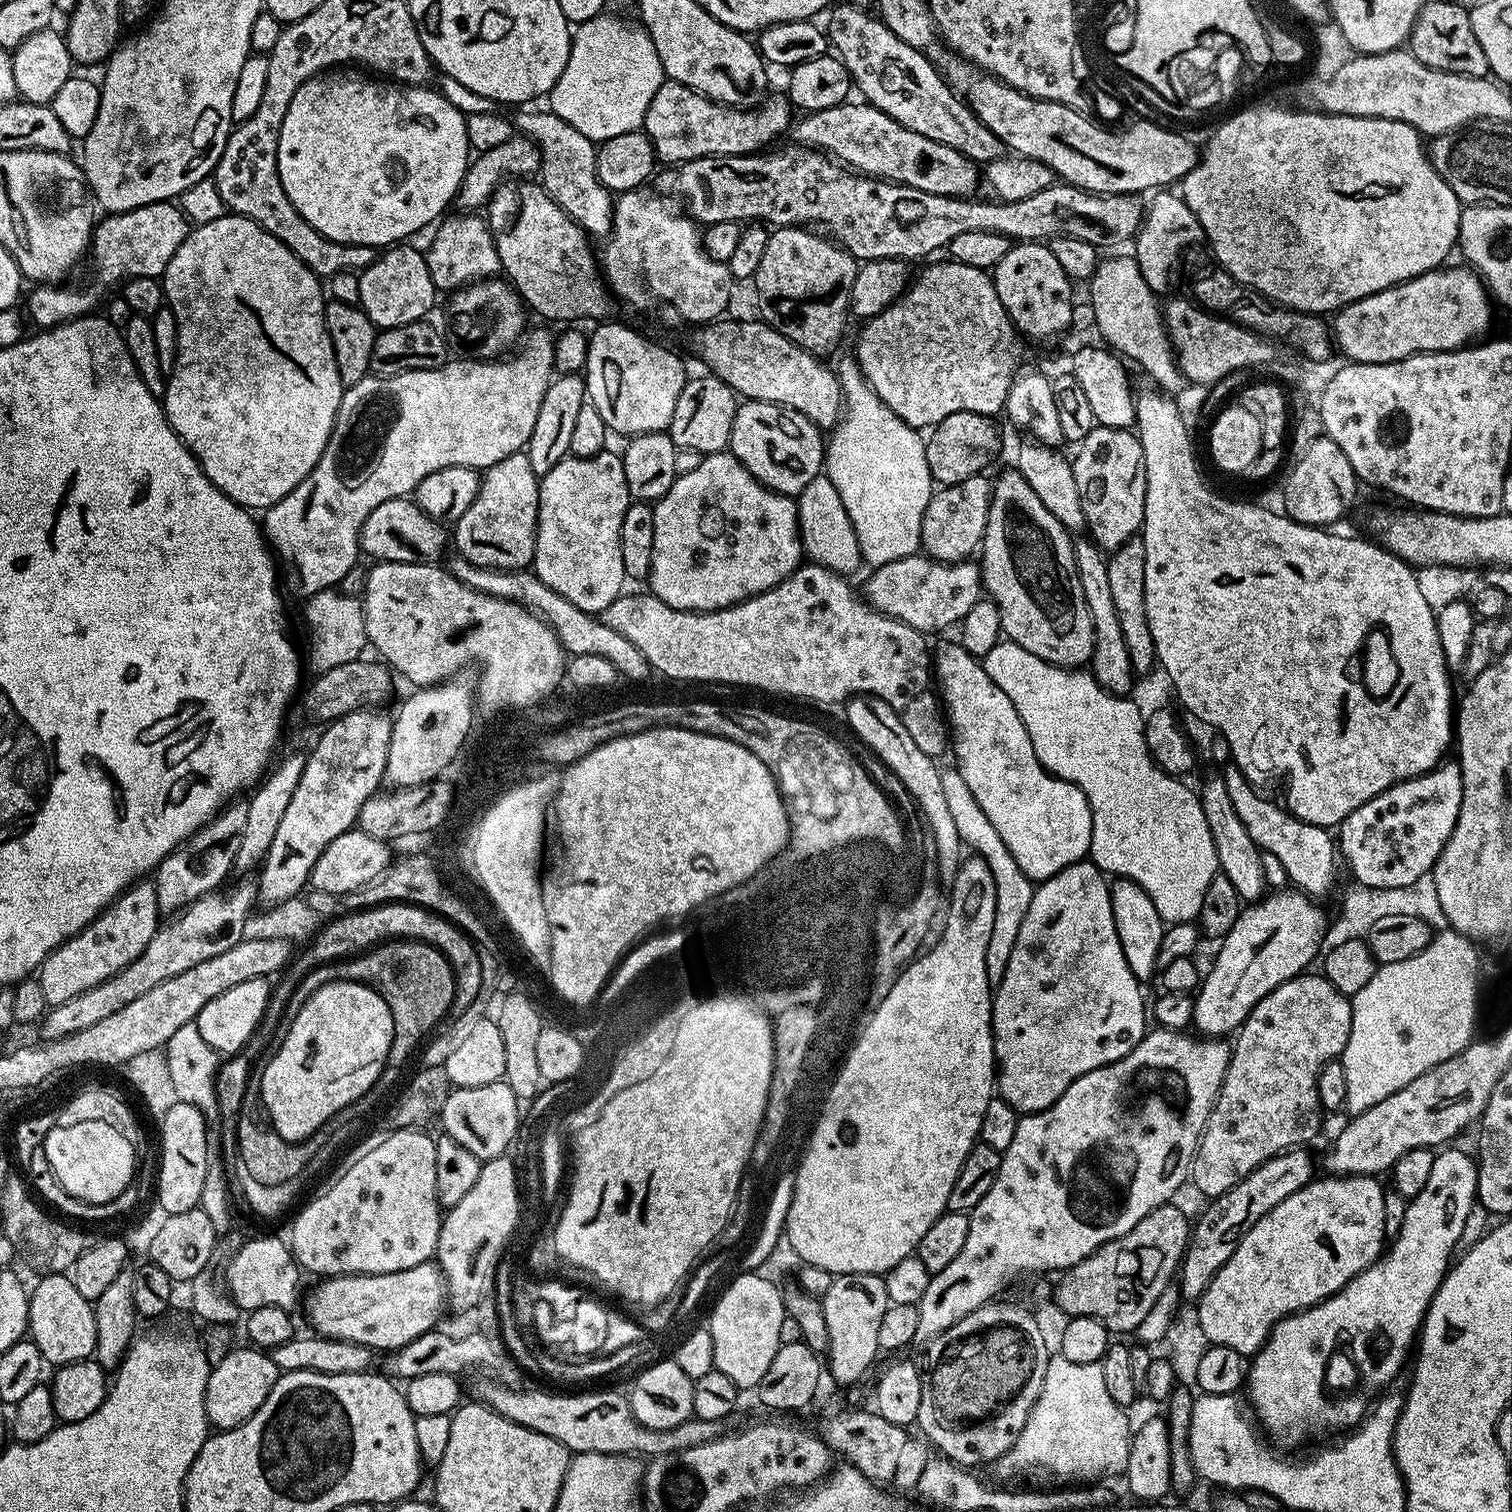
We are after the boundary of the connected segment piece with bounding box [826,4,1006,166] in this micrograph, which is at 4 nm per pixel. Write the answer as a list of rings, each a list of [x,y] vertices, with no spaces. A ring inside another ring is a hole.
[[[840,4],[827,13],[826,35],[834,49],[835,55],[840,57],[846,70],[852,75],[855,91],[861,92],[863,99],[882,110],[894,122],[914,130],[914,134],[922,134],[922,138],[934,138],[934,142],[942,142],[950,146],[950,150],[958,150],[967,160],[976,161],[977,165],[986,166],[992,160],[1001,159],[1005,155],[1004,143],[994,134],[994,130],[987,128],[961,97],[952,91],[947,80],[940,74],[939,68],[930,63],[923,52],[914,50],[902,38],[898,38],[884,25],[883,20],[875,15],[870,16],[852,4]]]

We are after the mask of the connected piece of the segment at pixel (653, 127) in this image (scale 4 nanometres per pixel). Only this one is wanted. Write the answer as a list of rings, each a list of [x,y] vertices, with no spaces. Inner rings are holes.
[[[665,79],[664,84],[658,86],[658,94],[650,101],[642,130],[650,138],[657,161],[668,166],[703,156],[756,154],[783,132],[785,135],[794,120],[794,109],[787,95],[780,94],[767,100],[768,97],[755,110],[731,108],[728,104],[716,104],[693,88]]]

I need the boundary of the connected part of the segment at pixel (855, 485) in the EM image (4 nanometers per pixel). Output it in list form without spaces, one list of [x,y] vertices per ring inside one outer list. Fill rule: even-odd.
[[[855,359],[842,361],[838,375],[842,418],[837,420],[835,428],[831,429],[827,437],[823,471],[842,498],[842,505],[846,508],[854,534],[857,535],[862,561],[868,566],[879,566],[917,555],[922,548],[922,518],[934,491],[934,481],[926,460],[925,437],[917,429],[902,422],[902,418],[898,418],[898,414],[894,414],[894,410],[890,410],[890,406],[886,406],[882,398],[878,398]]]

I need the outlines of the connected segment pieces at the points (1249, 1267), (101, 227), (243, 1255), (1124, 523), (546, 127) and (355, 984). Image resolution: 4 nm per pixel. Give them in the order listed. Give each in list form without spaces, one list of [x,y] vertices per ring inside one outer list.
[[[1328,1174],[1323,1178],[1325,1180],[1311,1179],[1308,1184],[1302,1186],[1296,1193],[1290,1194],[1288,1198],[1280,1202],[1278,1206],[1274,1206],[1269,1213],[1254,1223],[1249,1232],[1237,1242],[1234,1254],[1230,1254],[1228,1261],[1212,1275],[1210,1286],[1206,1286],[1206,1290],[1201,1294],[1196,1304],[1198,1319],[1209,1345],[1230,1346],[1234,1350],[1238,1350],[1240,1355],[1245,1358],[1255,1356],[1257,1350],[1266,1342],[1270,1330],[1279,1320],[1330,1298],[1338,1290],[1342,1290],[1346,1286],[1346,1282],[1350,1282],[1359,1272],[1366,1270],[1374,1261],[1380,1259],[1386,1248],[1384,1223],[1382,1222],[1382,1194],[1385,1185],[1383,1183],[1379,1184],[1381,1181],[1374,1176],[1334,1176]]]
[[[160,200],[157,204],[147,204],[129,212],[113,212],[103,217],[105,220],[92,229],[92,243],[90,245],[90,260],[96,271],[96,280],[100,284],[116,284],[127,282],[137,276],[163,277],[170,258],[182,246],[190,231],[190,221],[184,212],[172,202]]]
[[[271,1234],[271,1236],[260,1236],[257,1240],[250,1240],[250,1238],[245,1239],[241,1248],[237,1253],[234,1254],[233,1257],[230,1257],[226,1264],[223,1265],[222,1271],[222,1284],[226,1289],[228,1296],[231,1297],[233,1303],[237,1305],[241,1310],[245,1313],[252,1312],[258,1306],[278,1306],[279,1308],[286,1308],[289,1310],[295,1309],[295,1304],[302,1300],[302,1292],[300,1296],[300,1276],[302,1277],[301,1269],[298,1267],[296,1263],[296,1257],[292,1255],[291,1247],[284,1246],[282,1242],[279,1241],[279,1238],[276,1234]]]
[[[1101,428],[1090,430],[1086,438],[1079,441],[1076,456],[1071,457],[1074,483],[1078,486],[1078,498],[1082,502],[1082,514],[1086,532],[1102,550],[1115,550],[1127,540],[1133,539],[1144,527],[1144,503],[1146,502],[1146,470],[1142,442],[1135,431],[1127,428]]]
[[[520,110],[517,116],[514,116],[515,129],[524,136],[533,140],[539,147],[540,152],[540,171],[538,178],[542,188],[554,198],[554,202],[558,205],[567,216],[575,221],[580,228],[583,228],[587,235],[591,237],[601,236],[607,237],[612,230],[613,210],[615,201],[608,188],[602,186],[600,179],[597,177],[597,156],[596,144],[584,134],[575,130],[574,126],[570,126],[568,122],[563,122],[562,118],[558,118],[551,110],[543,110],[544,112],[524,112],[528,110]]]
[[[332,980],[328,984],[323,984],[317,992],[313,992],[312,995],[309,996],[308,1001],[298,1010],[298,1014],[291,1017],[291,1019],[292,1025],[289,1028],[289,1033],[286,1034],[285,1041],[282,1042],[280,1048],[275,1049],[275,1051],[271,1053],[273,1056],[269,1055],[267,1057],[268,1065],[262,1074],[259,1099],[262,1101],[263,1111],[270,1121],[270,1128],[284,1140],[295,1142],[297,1140],[305,1140],[307,1136],[313,1136],[327,1120],[331,1120],[332,1117],[338,1115],[344,1107],[348,1107],[356,1100],[362,1098],[362,1096],[374,1086],[377,1078],[379,1078],[389,1063],[388,1051],[393,1051],[396,1035],[394,1034],[394,1018],[390,1014],[390,1006],[386,1006],[386,1002],[376,991],[369,988],[368,985],[360,983],[358,980]]]

